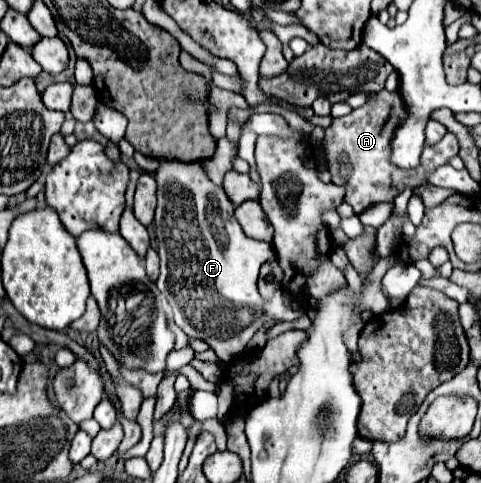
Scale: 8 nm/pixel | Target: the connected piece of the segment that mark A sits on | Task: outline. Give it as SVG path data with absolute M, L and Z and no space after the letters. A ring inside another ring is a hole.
M381 90L381 92L377 92L377 96L371 96L369 102L365 102L361 108L355 108L351 114L341 116L341 118L333 118L331 126L325 130L323 150L325 150L325 156L327 156L331 182L347 186L345 202L351 204L357 214L361 214L363 210L367 210L369 206L373 206L377 202L393 200L407 184L409 186L427 184L427 180L425 180L427 170L433 170L441 164L447 164L453 156L459 154L459 140L457 140L455 134L449 132L439 144L425 146L419 168L399 170L399 168L391 166L391 162L389 162L391 140L393 140L395 128L403 120L405 120L405 106L403 106L403 100L401 100L399 92ZM341 152L347 152L347 156L351 160L351 166L353 166L353 174L347 182L339 174L339 154Z

